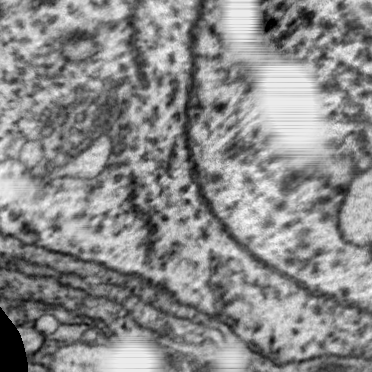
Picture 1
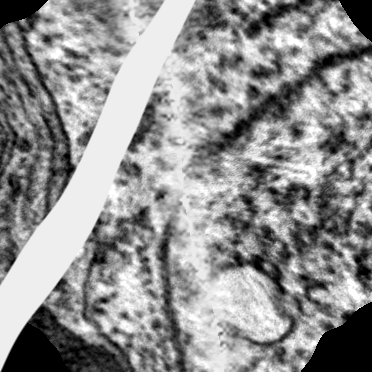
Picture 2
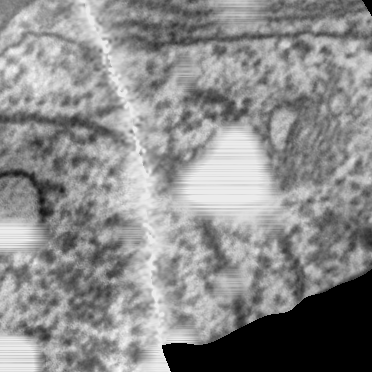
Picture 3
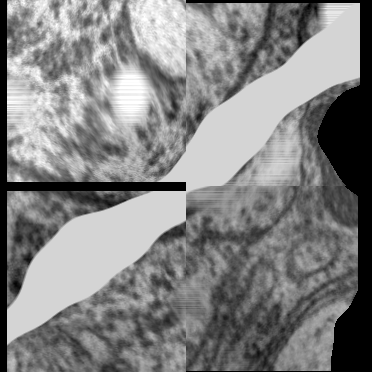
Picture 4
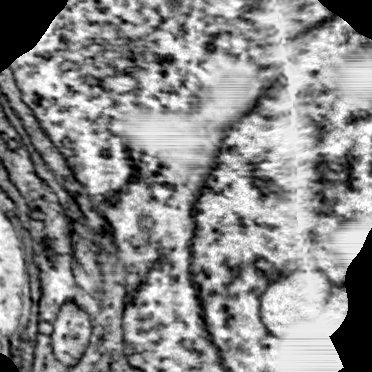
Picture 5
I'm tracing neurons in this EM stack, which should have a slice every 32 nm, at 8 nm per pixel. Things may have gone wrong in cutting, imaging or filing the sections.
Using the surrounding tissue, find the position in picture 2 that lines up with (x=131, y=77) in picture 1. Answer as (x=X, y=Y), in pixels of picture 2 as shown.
(x=249, y=18)

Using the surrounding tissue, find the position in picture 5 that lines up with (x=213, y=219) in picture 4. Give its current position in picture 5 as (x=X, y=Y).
(x=170, y=270)

